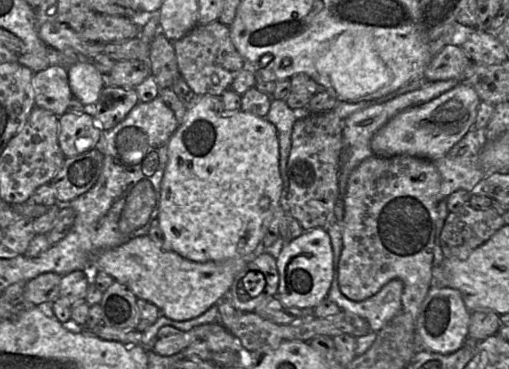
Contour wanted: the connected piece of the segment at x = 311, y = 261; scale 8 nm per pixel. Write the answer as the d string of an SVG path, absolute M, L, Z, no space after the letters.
M313 228L284 243L276 262L279 286L275 297L283 306L314 309L327 297L333 280L333 249L325 228Z

